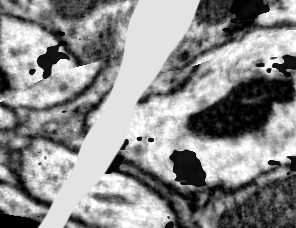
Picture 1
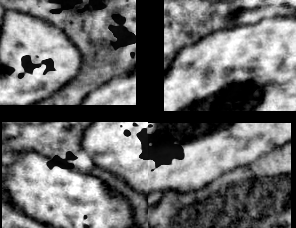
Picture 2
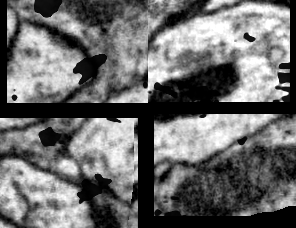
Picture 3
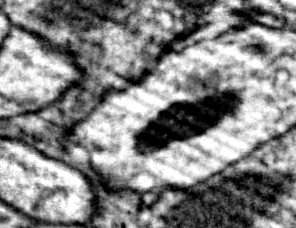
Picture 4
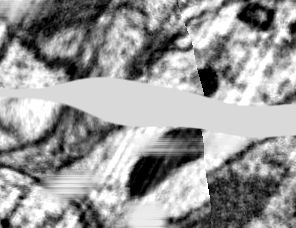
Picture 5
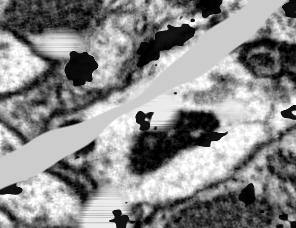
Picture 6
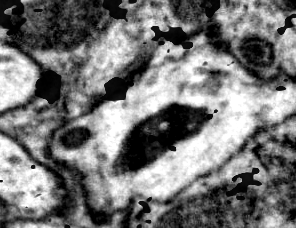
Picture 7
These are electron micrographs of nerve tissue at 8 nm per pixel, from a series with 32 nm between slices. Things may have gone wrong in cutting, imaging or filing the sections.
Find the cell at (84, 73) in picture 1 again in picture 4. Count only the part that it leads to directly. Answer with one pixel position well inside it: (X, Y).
(25, 77)

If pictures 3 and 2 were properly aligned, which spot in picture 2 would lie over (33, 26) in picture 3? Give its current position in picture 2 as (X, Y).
(15, 18)

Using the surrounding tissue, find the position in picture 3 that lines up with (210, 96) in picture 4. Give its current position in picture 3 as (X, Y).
(203, 74)

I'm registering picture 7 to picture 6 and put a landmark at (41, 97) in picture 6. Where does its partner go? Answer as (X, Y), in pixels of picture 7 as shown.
(50, 110)

